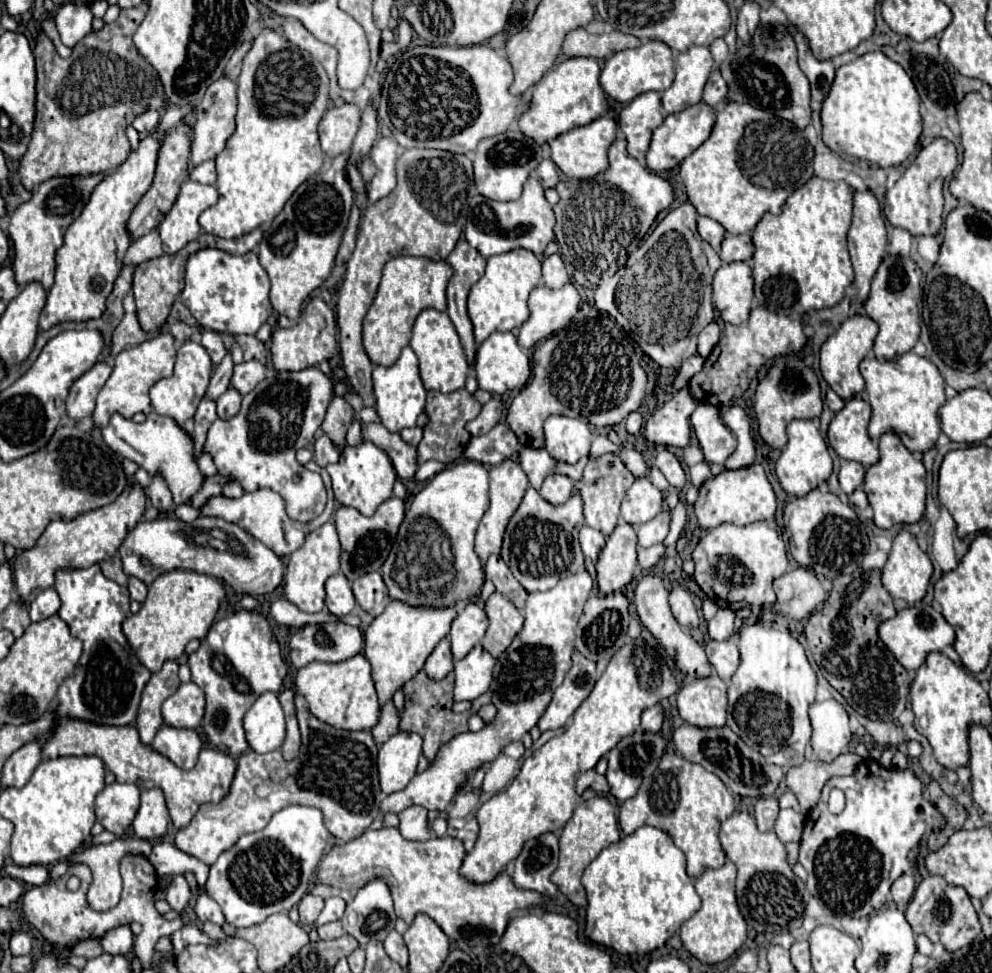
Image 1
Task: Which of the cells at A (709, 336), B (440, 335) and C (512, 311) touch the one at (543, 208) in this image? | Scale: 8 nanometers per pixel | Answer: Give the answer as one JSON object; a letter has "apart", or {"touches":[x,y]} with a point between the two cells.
{"A":"apart","B":"apart","C":{"touches":[516,248]}}

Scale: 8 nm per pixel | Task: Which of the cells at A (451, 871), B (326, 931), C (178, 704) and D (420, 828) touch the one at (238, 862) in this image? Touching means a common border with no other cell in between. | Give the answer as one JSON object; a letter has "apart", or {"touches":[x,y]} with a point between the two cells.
{"A":{"touches":[320,860]},"B":"apart","C":"apart","D":"apart"}

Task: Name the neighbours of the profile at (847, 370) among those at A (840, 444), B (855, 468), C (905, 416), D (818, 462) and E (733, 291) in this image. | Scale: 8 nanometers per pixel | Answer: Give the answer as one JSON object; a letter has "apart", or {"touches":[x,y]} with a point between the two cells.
{"A":{"touches":[854,396]},"B":"apart","C":{"touches":[861,374]},"D":"apart","E":"apart"}

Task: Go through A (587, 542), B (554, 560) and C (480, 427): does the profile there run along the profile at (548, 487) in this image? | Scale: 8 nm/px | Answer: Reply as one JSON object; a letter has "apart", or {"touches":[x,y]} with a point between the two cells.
{"A":"apart","B":{"touches":[553,504]},"C":"apart"}

